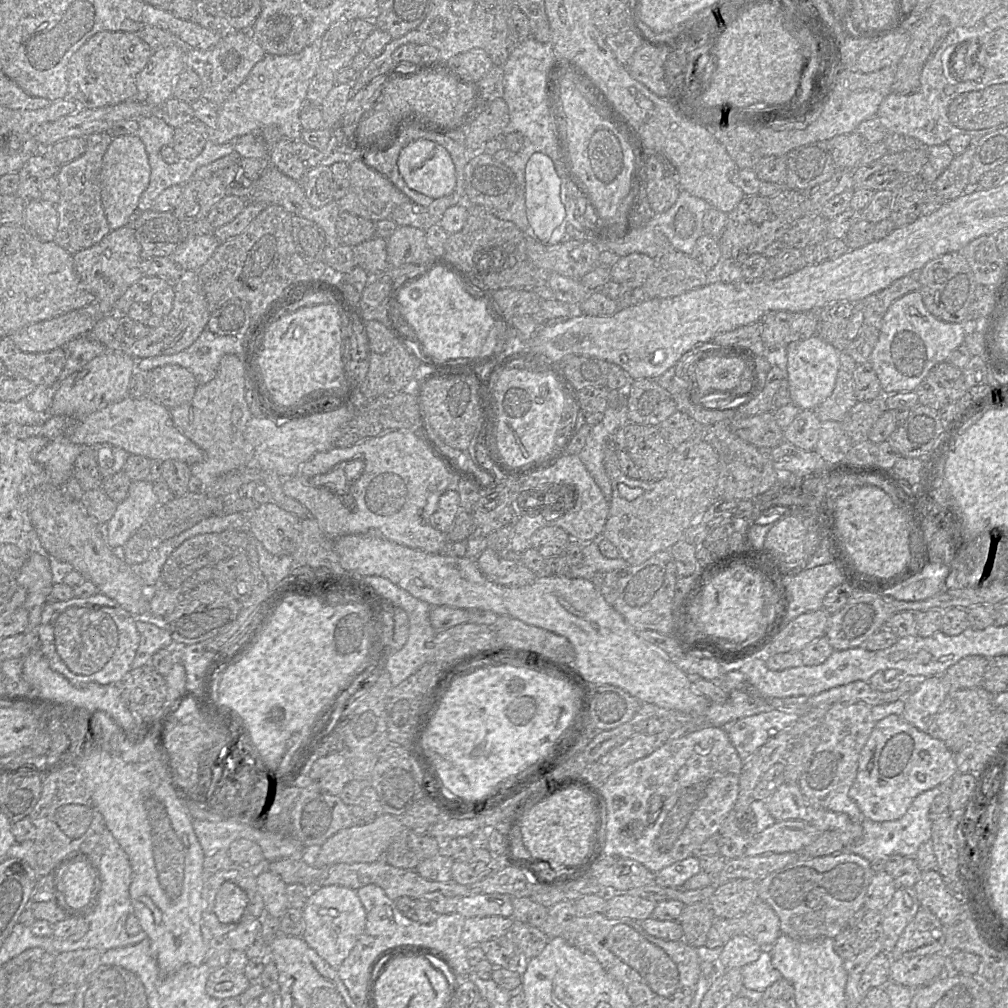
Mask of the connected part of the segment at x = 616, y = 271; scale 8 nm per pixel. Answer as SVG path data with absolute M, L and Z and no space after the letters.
M642 253L620 257L609 269L611 279L628 287L642 287L654 269L653 258Z

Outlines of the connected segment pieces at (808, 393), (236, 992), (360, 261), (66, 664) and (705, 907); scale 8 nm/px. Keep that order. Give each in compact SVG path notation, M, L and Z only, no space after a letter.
M818 335L789 344L786 348L787 380L793 403L801 410L814 410L833 392L840 367L840 352Z
M227 967L211 970L206 982L206 992L220 1001L238 998L252 984L243 972L230 971Z
M375 236L356 247L355 260L358 266L369 273L384 273L390 271L387 256L387 241Z
M100 592L86 598L48 601L43 608L41 621L37 628L39 649L48 660L50 668L62 674L73 685L118 684L131 670L131 664L139 646L140 635L135 621L135 616Z
M707 901L684 906L678 919L683 929L683 940L696 949L704 946L714 920L716 918Z

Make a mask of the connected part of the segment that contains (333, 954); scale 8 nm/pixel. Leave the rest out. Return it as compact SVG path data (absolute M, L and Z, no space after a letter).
M339 885L309 888L308 899L302 909L303 940L332 968L337 969L354 947L366 923L366 912L355 890Z

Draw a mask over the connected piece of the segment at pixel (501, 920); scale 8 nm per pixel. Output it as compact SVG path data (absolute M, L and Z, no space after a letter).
M475 916L465 918L460 941L466 948L481 946L481 944L496 939L509 932L514 919L503 916Z

